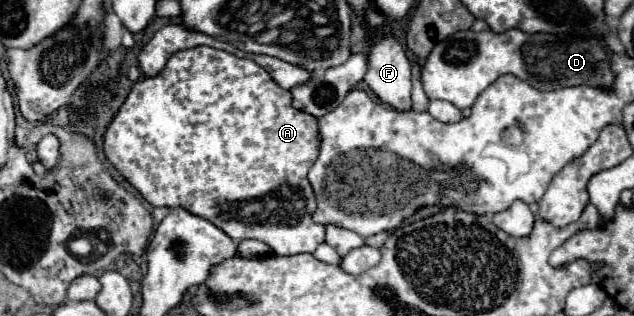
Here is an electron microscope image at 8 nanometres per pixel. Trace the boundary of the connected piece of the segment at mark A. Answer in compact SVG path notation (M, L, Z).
M198 46L198 48L176 52L166 62L164 70L158 76L144 78L144 80L136 82L134 88L130 90L126 102L122 104L122 108L118 110L118 114L114 116L114 120L110 122L110 126L108 126L106 134L104 134L104 154L106 154L106 158L118 168L118 172L152 206L168 206L168 208L182 206L188 212L192 212L196 216L202 216L202 218L210 220L212 224L216 224L232 240L236 240L236 242L242 242L246 238L260 240L260 242L268 244L274 250L274 254L278 254L278 256L314 252L318 248L318 242L320 242L316 232L324 232L324 226L312 222L312 212L316 210L316 200L314 200L312 186L310 186L310 182L306 178L310 166L318 158L318 146L320 146L320 134L318 134L318 122L316 122L316 118L310 116L310 114L304 114L304 112L300 112L296 108L292 108L292 96L290 96L290 92L284 90L284 88L280 88L270 78L270 74L264 68L260 68L252 60L244 60L244 58L238 58L238 56L230 54L230 52L214 50L214 48L208 48L208 46Z

